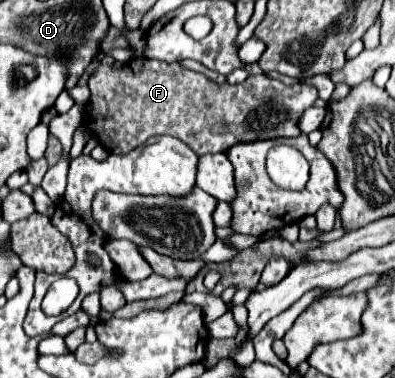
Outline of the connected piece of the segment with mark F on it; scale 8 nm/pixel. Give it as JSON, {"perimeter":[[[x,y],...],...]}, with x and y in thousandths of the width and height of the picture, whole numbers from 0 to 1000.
{"perimeter":[[[372,151],[332,156],[301,183],[286,172],[251,172],[225,198],[225,235],[230,235],[230,257],[215,278],[220,288],[215,331],[225,352],[246,362],[251,384],[291,410],[327,405],[332,394],[362,384],[387,357],[438,357],[463,378],[473,378],[499,410],[565,405],[580,389],[590,389],[590,378],[747,362],[757,357],[752,341],[757,304],[803,267],[803,235],[792,225],[772,225],[772,220],[716,225],[696,209],[681,209],[676,198],[635,198],[625,204],[625,214],[605,225],[580,225],[580,220],[549,225],[529,214],[519,198],[468,183],[458,167],[413,167]]]}

